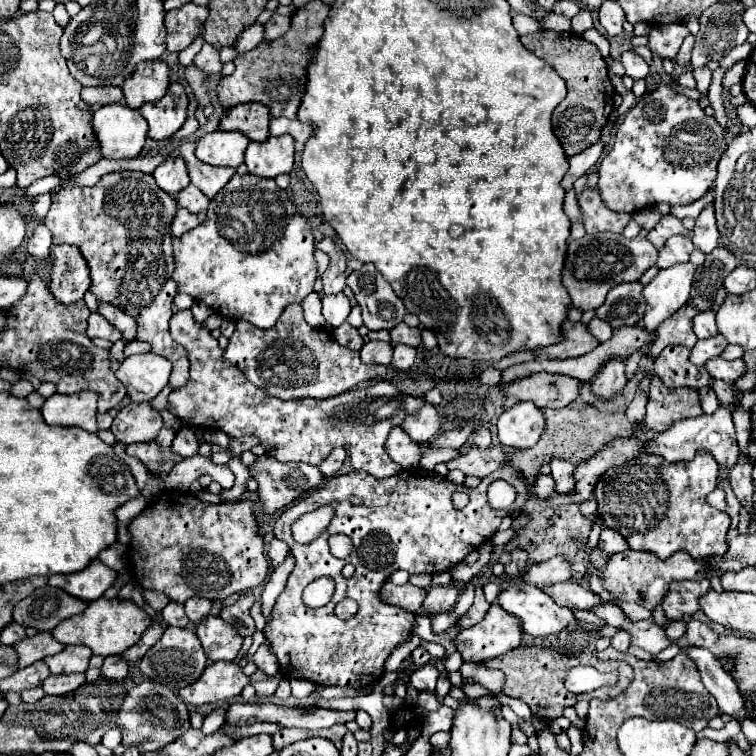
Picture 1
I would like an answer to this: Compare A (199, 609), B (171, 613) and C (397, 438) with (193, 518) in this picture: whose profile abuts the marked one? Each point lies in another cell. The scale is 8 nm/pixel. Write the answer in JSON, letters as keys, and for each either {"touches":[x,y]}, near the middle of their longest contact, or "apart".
{"A":{"touches":[198,595]},"B":{"touches":[177,601]},"C":"apart"}

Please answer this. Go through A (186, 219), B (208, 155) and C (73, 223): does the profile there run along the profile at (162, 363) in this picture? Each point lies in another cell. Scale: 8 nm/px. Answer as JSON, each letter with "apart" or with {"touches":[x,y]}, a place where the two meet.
{"A":"apart","B":"apart","C":{"touches":[168,361]}}

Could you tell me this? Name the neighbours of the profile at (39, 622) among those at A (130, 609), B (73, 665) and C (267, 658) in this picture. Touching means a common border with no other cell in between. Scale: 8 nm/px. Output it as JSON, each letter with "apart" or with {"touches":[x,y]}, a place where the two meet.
{"A":{"touches":[71,617]},"B":"apart","C":"apart"}

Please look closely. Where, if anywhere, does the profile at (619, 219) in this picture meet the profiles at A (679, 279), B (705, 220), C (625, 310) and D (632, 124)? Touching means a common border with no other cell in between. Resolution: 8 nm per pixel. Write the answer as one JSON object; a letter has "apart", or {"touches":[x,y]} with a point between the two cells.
{"A":"apart","B":"apart","C":"apart","D":{"touches":[611,209]}}

